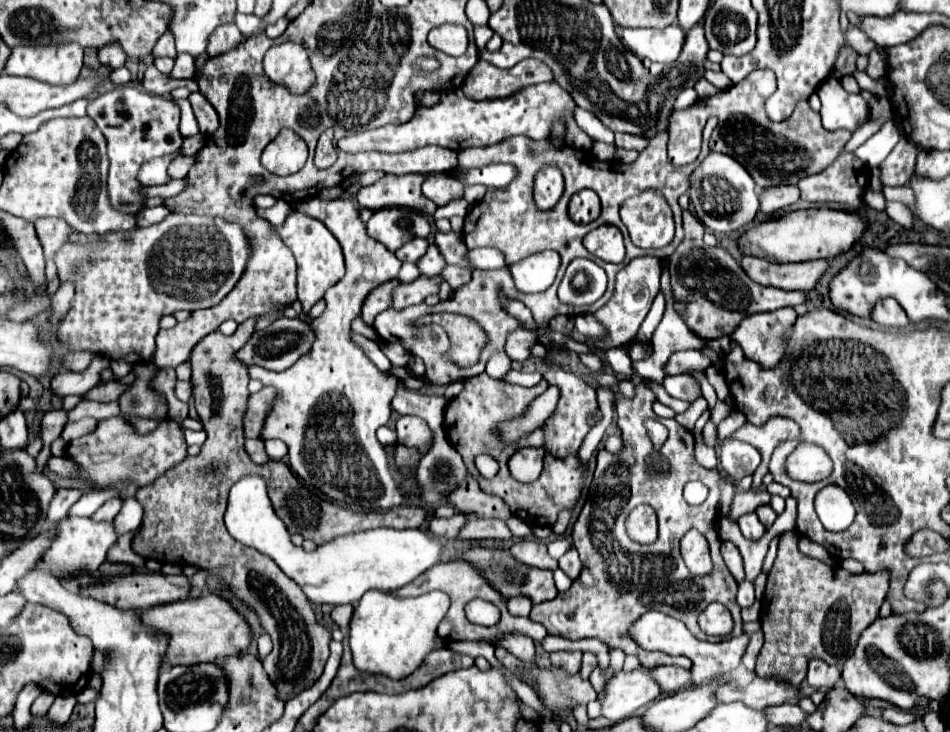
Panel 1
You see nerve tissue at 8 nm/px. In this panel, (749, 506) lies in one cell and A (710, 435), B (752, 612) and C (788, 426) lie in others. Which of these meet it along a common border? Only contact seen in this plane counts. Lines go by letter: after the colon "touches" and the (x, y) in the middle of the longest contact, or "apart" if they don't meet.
A: apart
B: apart
C: touches (756, 493)

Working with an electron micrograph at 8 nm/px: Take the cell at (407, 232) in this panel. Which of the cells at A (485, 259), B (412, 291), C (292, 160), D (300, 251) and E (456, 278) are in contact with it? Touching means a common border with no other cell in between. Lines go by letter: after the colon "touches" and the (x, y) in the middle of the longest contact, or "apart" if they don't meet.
A: apart
B: apart
C: apart
D: apart
E: apart

